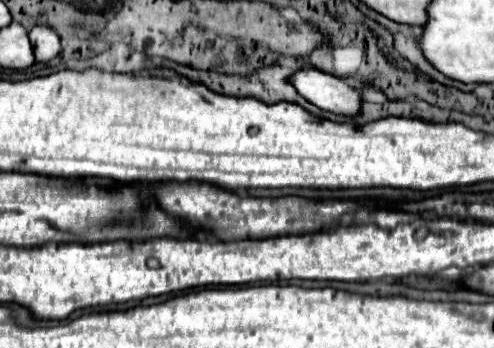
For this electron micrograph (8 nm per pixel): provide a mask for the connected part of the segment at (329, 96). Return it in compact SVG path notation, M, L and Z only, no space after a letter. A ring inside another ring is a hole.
M310 67L296 71L296 75L292 75L288 81L296 85L296 91L306 101L324 111L338 115L356 115L360 111L360 93L334 75Z

